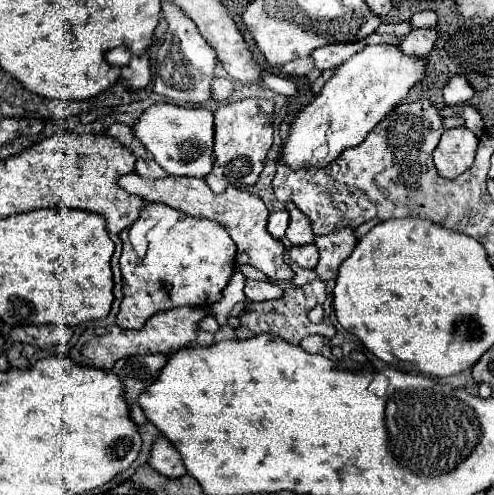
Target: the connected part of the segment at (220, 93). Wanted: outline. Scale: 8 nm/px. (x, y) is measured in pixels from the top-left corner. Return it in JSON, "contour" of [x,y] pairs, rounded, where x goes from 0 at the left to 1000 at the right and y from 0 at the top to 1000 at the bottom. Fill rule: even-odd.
{"contour":[[[433,158],[429,162],[429,194],[433,194],[433,202],[445,202],[445,206],[453,206],[453,202],[462,202],[466,194],[470,194],[470,166],[466,162],[457,162],[457,158]]]}

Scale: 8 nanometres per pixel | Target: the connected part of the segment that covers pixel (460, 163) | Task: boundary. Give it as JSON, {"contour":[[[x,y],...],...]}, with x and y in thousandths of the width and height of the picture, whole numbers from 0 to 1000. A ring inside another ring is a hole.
{"contour":[[[943,259],[899,263],[891,291],[879,303],[879,331],[895,360],[927,360],[964,319],[968,279]]]}

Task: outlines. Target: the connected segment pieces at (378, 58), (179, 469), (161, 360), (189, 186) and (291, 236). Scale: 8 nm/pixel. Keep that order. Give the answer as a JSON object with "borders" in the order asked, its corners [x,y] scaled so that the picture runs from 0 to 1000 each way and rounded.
{"borders":[[[[741,93],[733,105],[688,129],[676,154],[652,174],[648,190],[599,226],[559,323],[591,343],[664,335],[696,307],[696,299],[725,295],[858,154],[858,141],[858,121],[814,109],[806,93]]],[[[324,881],[312,893],[312,905],[308,905],[304,925],[300,925],[300,937],[312,949],[320,949],[324,958],[344,962],[344,966],[364,966],[364,962],[377,958],[377,945],[368,937],[364,917],[352,909],[348,893],[340,893],[340,885],[332,885],[332,881]]],[[[291,715],[291,719],[263,719],[243,723],[231,735],[231,752],[247,764],[255,780],[255,808],[267,828],[267,848],[283,861],[296,853],[296,836],[279,816],[279,796],[287,796],[336,739],[336,715]]],[[[275,347],[255,352],[243,360],[243,376],[263,388],[275,392],[300,408],[328,408],[336,416],[360,420],[368,428],[377,428],[381,436],[397,436],[397,440],[417,440],[417,444],[433,444],[441,453],[449,453],[457,461],[457,469],[466,473],[466,481],[482,493],[482,513],[478,513],[478,533],[502,533],[514,537],[522,545],[530,545],[534,554],[547,558],[547,566],[559,570],[587,570],[595,562],[595,545],[575,529],[575,493],[571,485],[559,485],[543,473],[543,420],[530,408],[526,396],[506,392],[498,384],[482,384],[482,380],[462,380],[449,392],[433,392],[421,376],[413,360],[328,360],[328,364],[312,364],[296,372],[296,360],[279,356]]],[[[579,408],[579,424],[587,432],[587,457],[579,465],[579,485],[591,497],[632,493],[636,489],[636,473],[632,473],[632,448],[623,444],[623,436],[611,432],[607,420],[595,408]]]]}

